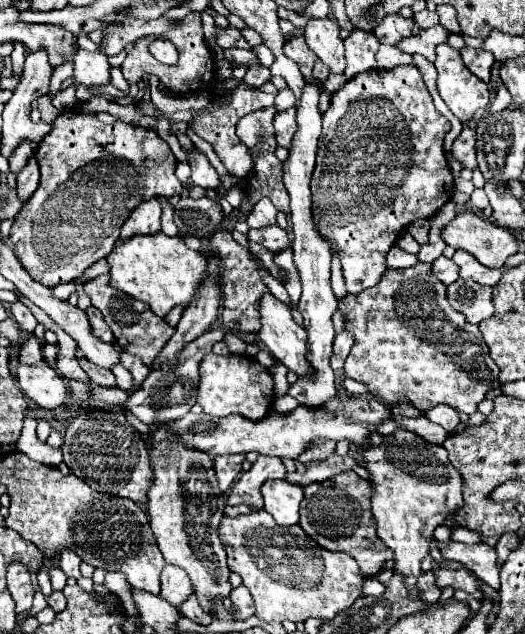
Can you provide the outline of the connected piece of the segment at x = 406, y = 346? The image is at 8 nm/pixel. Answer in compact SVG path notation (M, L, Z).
M417 263L409 269L387 267L377 287L355 295L347 293L339 301L339 311L345 315L345 331L355 337L345 361L347 377L365 383L369 391L387 405L405 397L423 411L429 411L437 403L449 403L461 413L477 413L477 405L485 393L499 385L499 367L493 363L479 327L467 323L459 311L449 307L447 287L435 279L429 263Z

